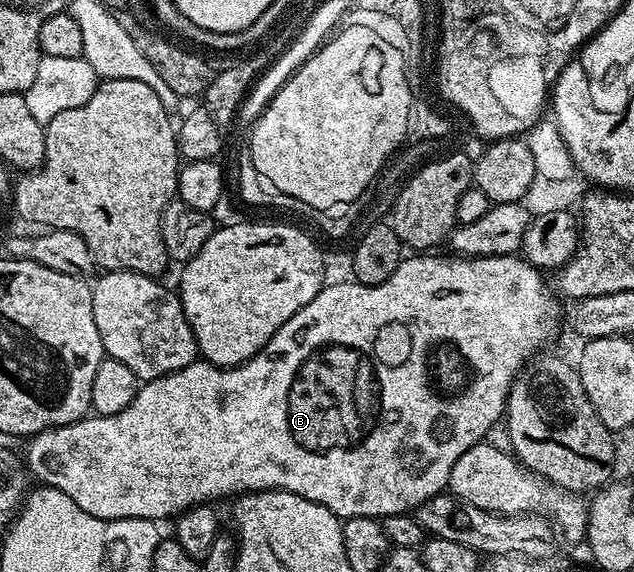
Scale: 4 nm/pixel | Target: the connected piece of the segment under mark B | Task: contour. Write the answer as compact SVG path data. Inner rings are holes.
M415 253L410 257L400 259L395 272L384 281L372 287L366 287L363 283L351 282L347 284L329 284L324 286L323 290L317 293L317 297L313 297L313 301L309 301L309 305L305 305L297 313L293 313L293 317L289 317L289 321L285 321L285 325L281 325L281 329L277 329L277 333L273 333L273 337L265 344L264 347L256 353L247 363L242 363L239 367L215 367L206 361L196 361L190 363L185 369L175 371L171 375L163 375L160 379L152 379L144 382L139 388L139 392L133 397L133 401L125 409L121 409L121 413L116 415L97 415L92 414L90 417L78 419L75 423L70 423L64 427L50 427L48 431L41 431L38 435L30 436L27 447L27 455L25 454L25 466L32 480L38 481L44 487L55 487L59 491L65 493L65 497L73 500L78 507L85 509L85 513L89 513L98 519L150 519L152 521L160 521L159 519L170 520L172 517L178 517L189 508L196 505L207 505L211 499L223 499L226 495L230 497L238 497L244 493L253 491L288 491L289 493L297 493L301 497L305 497L309 501L319 503L325 509L329 509L335 515L339 516L340 520L346 521L355 518L356 515L363 515L367 519L379 519L389 515L405 515L414 512L415 508L421 506L425 501L429 501L429 497L440 494L447 487L447 482L451 476L453 465L457 461L457 457L461 457L461 453L465 453L465 449L469 449L473 444L488 438L487 430L494 425L495 422L502 420L505 415L505 404L507 402L507 394L511 391L511 382L519 376L520 371L526 363L530 363L536 358L537 353L544 350L543 347L555 335L555 319L560 318L561 307L559 311L560 300L557 298L556 292L547 288L547 283L543 280L544 272L540 268L534 267L532 263L528 263L522 257L515 255L490 255L489 257L450 257L446 259L443 255L435 255L439 253Z

